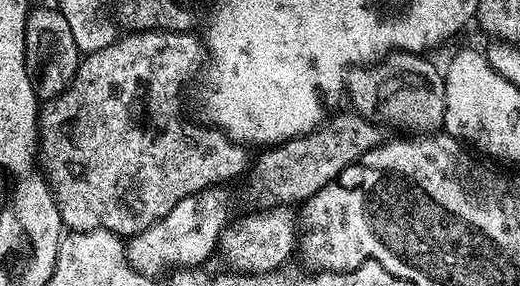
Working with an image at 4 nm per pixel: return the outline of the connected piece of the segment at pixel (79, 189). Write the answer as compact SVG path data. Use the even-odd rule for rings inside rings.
M135 31L133 33L126 33L126 36L123 34L121 37L118 37L114 43L107 47L110 50L110 81L98 81L98 95L94 97L94 107L92 107L92 111L88 111L88 107L84 107L84 111L86 111L86 113L78 113L78 115L74 115L74 117L68 117L66 121L60 121L56 129L46 129L46 125L38 125L38 153L40 156L40 161L48 161L48 163L50 163L50 167L44 172L44 178L46 182L50 184L51 193L54 194L54 200L56 201L58 212L62 218L63 228L69 229L70 231L91 231L92 229L104 229L105 231L111 231L114 235L119 237L138 235L144 229L148 229L150 226L152 226L156 221L160 221L168 213L172 213L172 209L176 209L176 204L178 204L179 201L184 201L184 197L188 197L192 193L200 193L200 189L208 189L209 187L229 184L229 179L234 179L237 177L237 175L242 175L245 173L245 171L248 171L248 168L251 166L252 159L249 159L249 157L246 156L247 148L243 146L243 144L233 143L233 141L230 140L225 133L219 131L218 128L213 125L205 125L206 127L201 127L201 125L198 123L190 123L186 127L186 115L184 112L182 112L182 90L185 89L186 82L188 82L189 79L201 69L202 62L205 64L208 59L208 52L206 50L205 42L203 42L199 36L197 39L196 36L197 34L189 31ZM84 159L86 159L86 161L90 161L90 163L88 163L88 169L82 169L82 161L84 161Z

